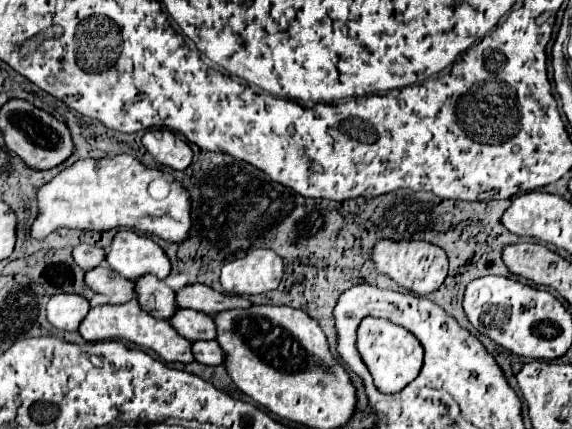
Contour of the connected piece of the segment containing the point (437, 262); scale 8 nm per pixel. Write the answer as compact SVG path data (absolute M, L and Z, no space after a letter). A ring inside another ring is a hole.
M380 239L372 247L372 261L376 271L396 281L402 289L412 291L420 297L434 293L448 275L448 257L446 251L428 241L394 241L394 239Z

